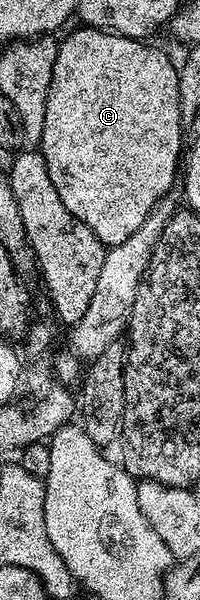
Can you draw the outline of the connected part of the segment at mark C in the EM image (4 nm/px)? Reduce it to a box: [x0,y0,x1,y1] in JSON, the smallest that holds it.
[40,28,184,247]

